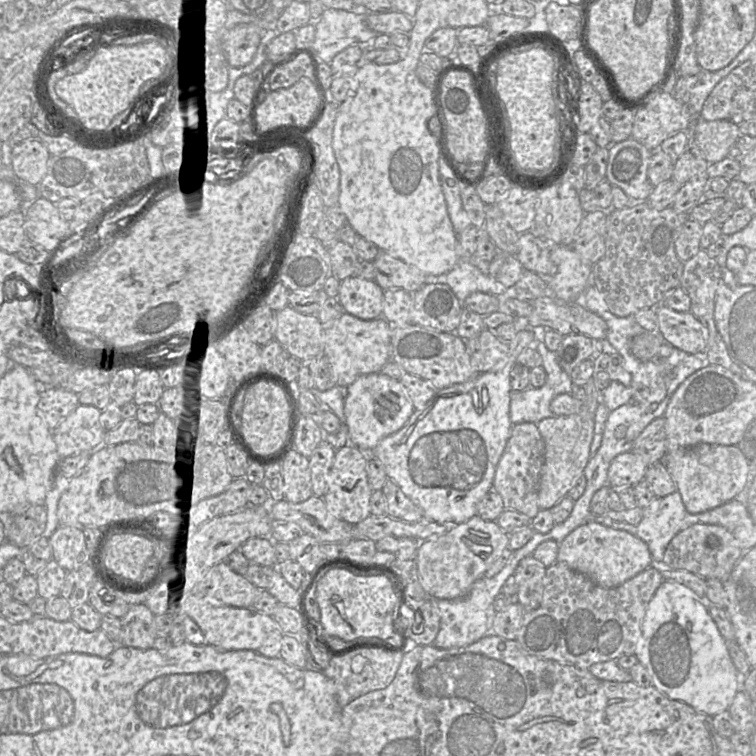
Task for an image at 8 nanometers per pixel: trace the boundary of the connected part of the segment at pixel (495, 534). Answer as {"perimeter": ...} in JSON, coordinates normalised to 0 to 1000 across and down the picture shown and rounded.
{"perimeter":[[[628,681],[615,692],[597,696],[594,700],[554,718],[550,731],[550,747],[557,775],[571,792],[603,792],[614,788],[623,774],[640,763],[649,746],[672,726],[673,706],[668,705],[655,689],[639,688]]]}

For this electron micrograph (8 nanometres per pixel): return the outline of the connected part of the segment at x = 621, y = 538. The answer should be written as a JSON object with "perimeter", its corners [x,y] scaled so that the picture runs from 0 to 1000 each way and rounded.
{"perimeter":[[[778,688],[739,718],[737,742],[772,759],[798,778],[816,776],[862,749],[856,720],[831,704],[813,701]]]}

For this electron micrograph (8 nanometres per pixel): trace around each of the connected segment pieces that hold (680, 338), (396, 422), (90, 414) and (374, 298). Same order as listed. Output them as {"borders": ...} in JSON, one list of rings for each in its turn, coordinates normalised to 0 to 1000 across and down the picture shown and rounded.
{"borders":[[[[878,402],[866,409],[870,439],[880,452],[910,468],[931,471],[937,439],[914,413],[893,413]]],[[[504,492],[478,496],[456,515],[455,558],[462,585],[481,598],[491,598],[509,578],[529,569],[548,544],[530,507]]],[[[104,534],[78,562],[69,567],[79,606],[123,598],[136,587],[140,571],[132,560],[134,542]]],[[[470,364],[450,372],[446,397],[456,413],[492,423],[505,419],[508,385],[496,370]]]]}

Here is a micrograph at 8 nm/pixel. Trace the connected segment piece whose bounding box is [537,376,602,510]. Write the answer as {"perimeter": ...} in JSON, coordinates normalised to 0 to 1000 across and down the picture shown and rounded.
{"perimeter":[[[786,497],[772,509],[775,529],[769,544],[755,550],[734,550],[714,557],[712,569],[720,583],[720,612],[712,648],[714,675],[728,675],[743,659],[750,656],[761,635],[782,606],[780,590],[786,575],[787,548],[795,533],[795,519],[786,504]]]}

